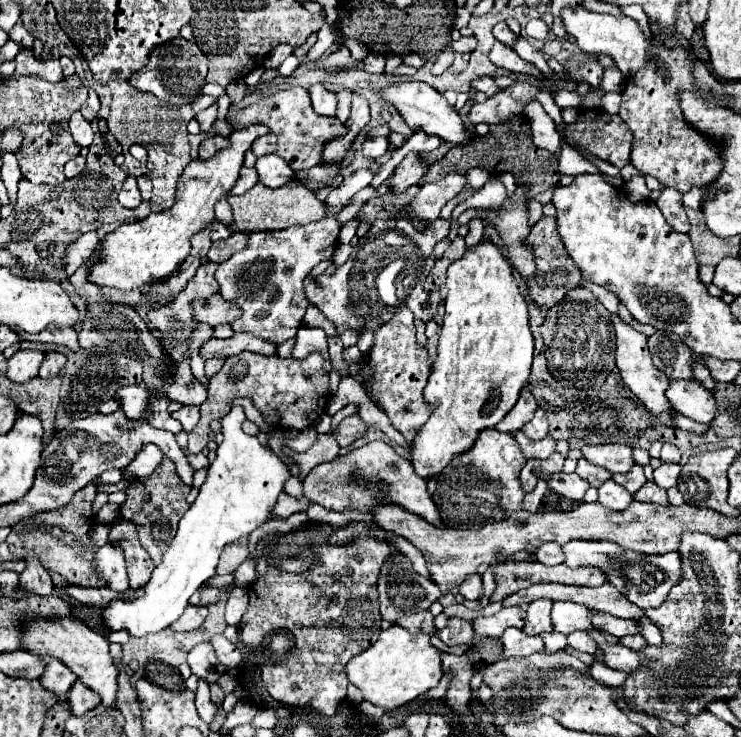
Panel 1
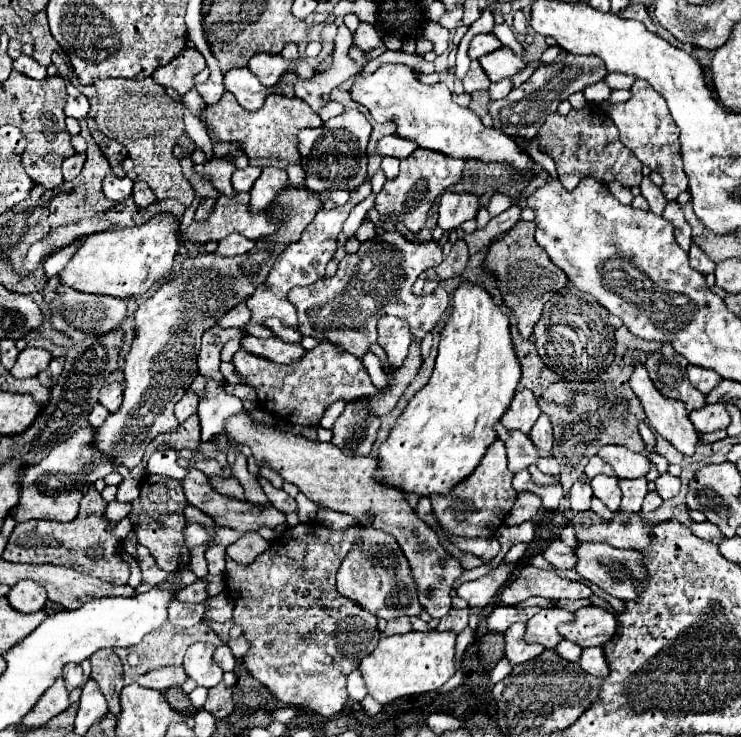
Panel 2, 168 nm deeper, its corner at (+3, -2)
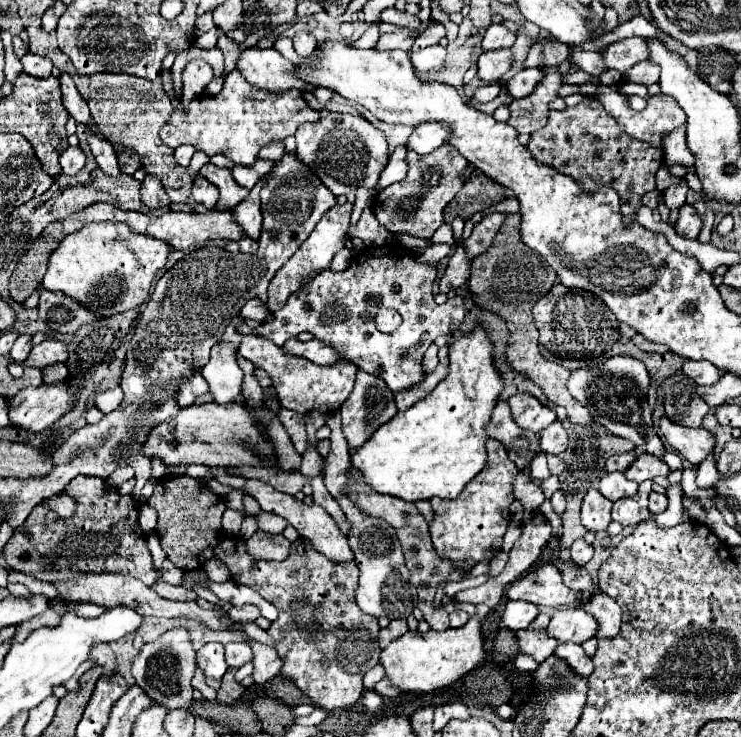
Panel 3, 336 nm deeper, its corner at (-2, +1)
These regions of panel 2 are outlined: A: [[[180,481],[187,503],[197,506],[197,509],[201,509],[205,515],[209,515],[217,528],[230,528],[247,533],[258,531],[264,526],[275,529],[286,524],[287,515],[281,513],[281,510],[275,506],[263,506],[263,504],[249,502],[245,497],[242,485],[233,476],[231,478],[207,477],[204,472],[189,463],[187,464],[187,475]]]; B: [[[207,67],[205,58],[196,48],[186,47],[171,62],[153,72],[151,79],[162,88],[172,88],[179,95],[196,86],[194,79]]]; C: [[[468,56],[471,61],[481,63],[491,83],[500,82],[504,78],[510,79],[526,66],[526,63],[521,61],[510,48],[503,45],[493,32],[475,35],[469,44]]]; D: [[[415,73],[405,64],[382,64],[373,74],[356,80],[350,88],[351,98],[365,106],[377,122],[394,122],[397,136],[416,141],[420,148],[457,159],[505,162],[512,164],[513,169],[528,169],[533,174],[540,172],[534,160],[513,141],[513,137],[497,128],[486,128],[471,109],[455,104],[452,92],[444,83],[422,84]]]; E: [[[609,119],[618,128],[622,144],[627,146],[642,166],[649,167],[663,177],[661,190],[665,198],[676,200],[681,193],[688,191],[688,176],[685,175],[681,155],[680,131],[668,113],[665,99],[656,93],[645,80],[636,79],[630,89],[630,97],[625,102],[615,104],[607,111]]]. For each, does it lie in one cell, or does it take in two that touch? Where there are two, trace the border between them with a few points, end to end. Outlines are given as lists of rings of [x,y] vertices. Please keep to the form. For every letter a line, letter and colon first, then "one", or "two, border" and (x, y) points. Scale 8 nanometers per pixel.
A: two, border (209, 477), (208, 482), (219, 493), (227, 497), (246, 500)
B: one
C: two, border (503, 45), (485, 53), (477, 60)
D: one
E: one

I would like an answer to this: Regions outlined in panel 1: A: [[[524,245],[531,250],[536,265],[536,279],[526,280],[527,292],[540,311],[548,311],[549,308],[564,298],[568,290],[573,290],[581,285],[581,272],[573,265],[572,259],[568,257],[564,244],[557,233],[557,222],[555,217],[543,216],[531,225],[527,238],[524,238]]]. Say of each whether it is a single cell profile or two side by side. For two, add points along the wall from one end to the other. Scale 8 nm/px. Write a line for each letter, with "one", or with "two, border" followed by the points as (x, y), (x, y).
A: one

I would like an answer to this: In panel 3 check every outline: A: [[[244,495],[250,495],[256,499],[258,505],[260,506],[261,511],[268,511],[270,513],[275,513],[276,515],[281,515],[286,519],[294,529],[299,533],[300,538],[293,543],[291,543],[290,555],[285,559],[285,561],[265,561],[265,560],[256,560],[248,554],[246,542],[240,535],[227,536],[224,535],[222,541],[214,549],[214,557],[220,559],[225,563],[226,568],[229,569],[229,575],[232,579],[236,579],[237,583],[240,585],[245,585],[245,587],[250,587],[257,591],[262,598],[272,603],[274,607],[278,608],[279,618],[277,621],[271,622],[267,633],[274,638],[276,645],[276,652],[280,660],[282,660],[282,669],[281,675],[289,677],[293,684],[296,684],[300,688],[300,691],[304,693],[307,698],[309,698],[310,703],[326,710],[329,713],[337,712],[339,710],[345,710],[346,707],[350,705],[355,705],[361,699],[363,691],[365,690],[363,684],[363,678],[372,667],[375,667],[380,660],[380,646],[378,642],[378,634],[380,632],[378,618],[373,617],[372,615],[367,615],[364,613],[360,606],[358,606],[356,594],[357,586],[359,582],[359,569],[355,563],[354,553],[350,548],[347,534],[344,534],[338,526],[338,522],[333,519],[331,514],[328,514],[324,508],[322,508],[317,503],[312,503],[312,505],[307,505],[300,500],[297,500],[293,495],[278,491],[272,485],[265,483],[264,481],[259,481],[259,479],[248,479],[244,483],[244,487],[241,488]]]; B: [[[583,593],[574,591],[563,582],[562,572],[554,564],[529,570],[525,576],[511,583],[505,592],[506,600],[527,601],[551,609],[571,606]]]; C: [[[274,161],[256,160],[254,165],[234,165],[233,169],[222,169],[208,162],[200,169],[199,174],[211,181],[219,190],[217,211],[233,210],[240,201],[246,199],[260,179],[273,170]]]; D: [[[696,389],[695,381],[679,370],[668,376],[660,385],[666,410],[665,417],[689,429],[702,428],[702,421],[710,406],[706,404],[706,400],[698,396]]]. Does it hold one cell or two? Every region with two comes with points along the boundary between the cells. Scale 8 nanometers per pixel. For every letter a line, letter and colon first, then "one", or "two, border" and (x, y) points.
A: two, border (300, 538), (305, 538), (319, 552), (333, 562), (354, 562)
B: one
C: two, border (231, 170), (233, 178), (248, 190)
D: one

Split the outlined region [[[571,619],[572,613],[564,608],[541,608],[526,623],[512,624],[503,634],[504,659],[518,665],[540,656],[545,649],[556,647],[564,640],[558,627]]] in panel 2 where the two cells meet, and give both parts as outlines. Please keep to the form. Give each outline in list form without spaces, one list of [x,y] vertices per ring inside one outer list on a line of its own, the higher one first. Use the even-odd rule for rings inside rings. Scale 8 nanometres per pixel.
[[[541,608],[535,616],[526,621],[524,639],[528,643],[536,643],[545,649],[552,649],[564,640],[558,632],[558,627],[571,619],[572,613],[564,608]]]
[[[515,623],[503,634],[505,641],[504,659],[507,659],[512,665],[528,662],[545,651],[545,647],[542,645],[525,641],[525,630],[526,623]]]

